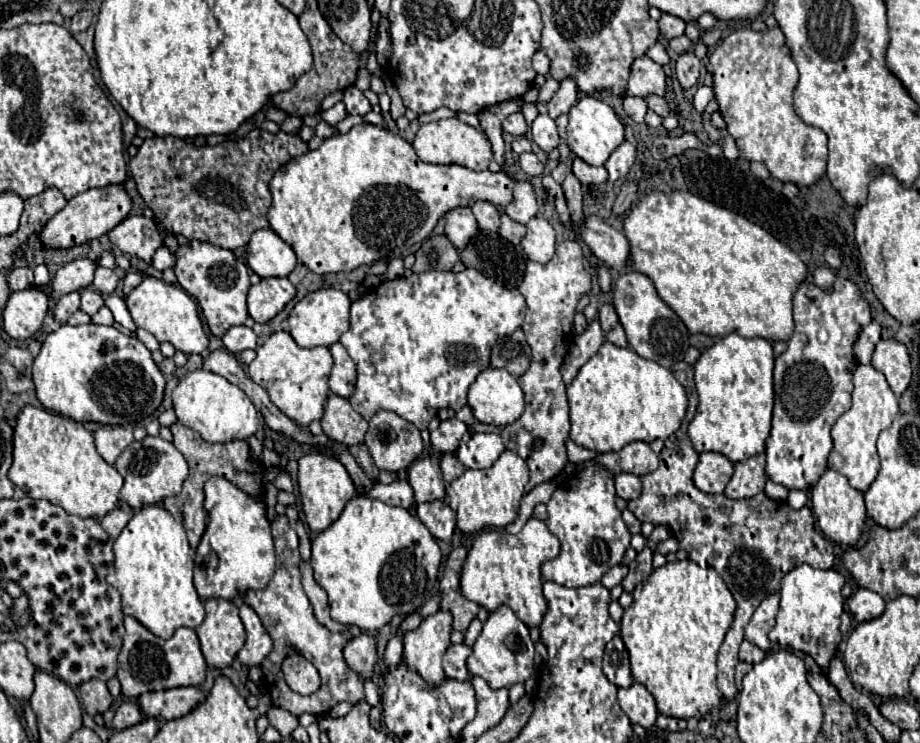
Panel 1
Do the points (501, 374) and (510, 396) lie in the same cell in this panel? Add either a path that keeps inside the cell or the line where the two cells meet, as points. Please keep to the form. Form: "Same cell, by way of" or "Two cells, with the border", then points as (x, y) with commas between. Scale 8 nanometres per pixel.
Same cell, by way of (502, 385)

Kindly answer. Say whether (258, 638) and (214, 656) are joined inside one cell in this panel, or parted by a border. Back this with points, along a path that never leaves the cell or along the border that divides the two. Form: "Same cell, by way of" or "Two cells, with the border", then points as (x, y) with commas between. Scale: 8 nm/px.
Two cells, with the border (236, 662), (237, 654), (245, 645), (246, 640), (244, 624), (238, 609), (239, 604)

